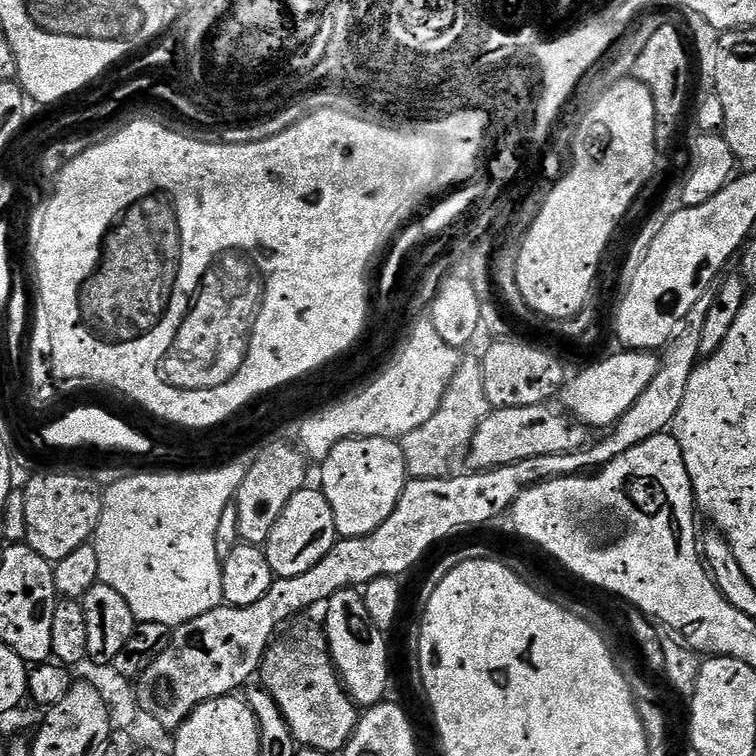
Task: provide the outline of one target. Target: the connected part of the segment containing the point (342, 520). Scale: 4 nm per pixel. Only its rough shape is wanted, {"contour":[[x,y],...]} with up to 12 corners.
{"contour":[[338,442],[319,468],[337,537],[378,530],[410,476],[401,445]]}

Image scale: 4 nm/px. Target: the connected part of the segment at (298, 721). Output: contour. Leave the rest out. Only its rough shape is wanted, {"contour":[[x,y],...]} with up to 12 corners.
{"contour":[[325,631],[268,645],[259,679],[301,749],[343,753],[358,705]]}

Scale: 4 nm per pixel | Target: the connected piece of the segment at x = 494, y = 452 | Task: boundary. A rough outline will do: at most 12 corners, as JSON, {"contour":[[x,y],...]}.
{"contour":[[559,407],[492,410],[466,449],[476,470],[573,452],[589,429]]}

